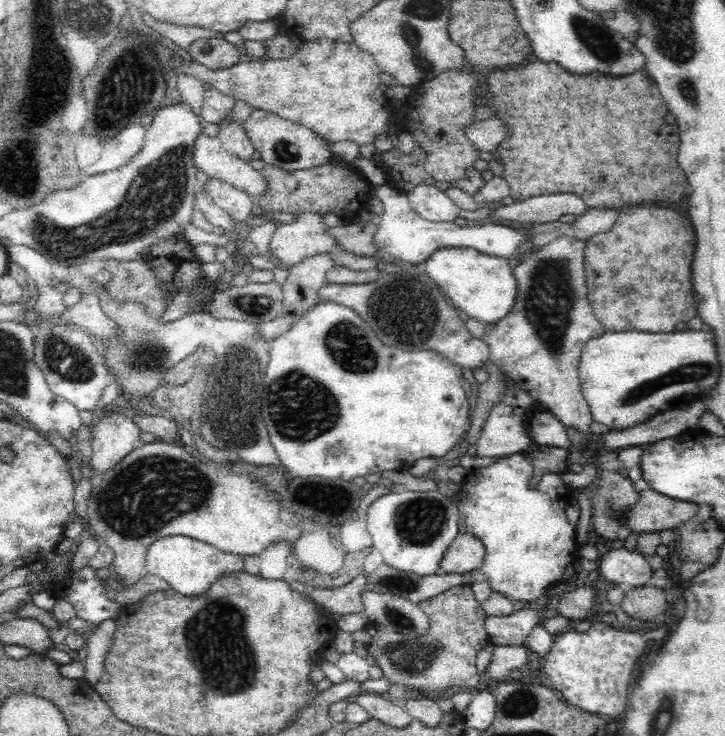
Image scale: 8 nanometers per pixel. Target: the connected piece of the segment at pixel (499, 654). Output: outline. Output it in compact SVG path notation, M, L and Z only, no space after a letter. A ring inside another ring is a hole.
M495 645L490 665L479 675L482 685L508 679L508 672L528 663L526 646Z

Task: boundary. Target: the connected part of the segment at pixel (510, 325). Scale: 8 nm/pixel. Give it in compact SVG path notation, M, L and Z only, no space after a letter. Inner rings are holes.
M561 235L544 246L534 248L512 265L514 279L517 280L517 299L504 318L487 324L482 337L489 346L489 361L496 364L520 388L527 390L541 409L550 411L564 426L580 428L584 434L588 434L588 424L592 422L593 416L582 392L579 360L587 342L607 331L588 300L586 243L578 238Z

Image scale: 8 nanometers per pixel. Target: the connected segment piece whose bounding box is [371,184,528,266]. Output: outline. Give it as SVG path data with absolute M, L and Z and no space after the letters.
M390 184L376 185L374 193L384 203L384 214L380 217L381 222L374 232L374 245L376 251L389 254L393 260L398 260L398 264L421 264L428 256L432 255L438 248L450 247L470 247L475 251L480 251L484 255L502 258L514 258L522 256L516 252L516 246L520 242L526 242L526 234L516 232L508 226L498 226L498 224L484 224L484 226L458 226L454 222L431 222L422 219L410 207L407 193L395 188Z

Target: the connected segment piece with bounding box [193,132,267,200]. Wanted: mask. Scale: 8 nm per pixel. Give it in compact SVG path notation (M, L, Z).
M203 132L194 140L194 167L211 179L227 182L258 200L266 192L266 179L248 161L228 153L215 137Z

